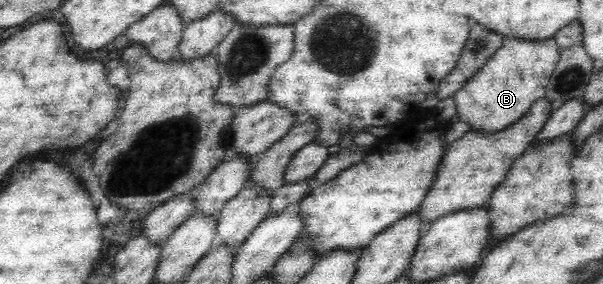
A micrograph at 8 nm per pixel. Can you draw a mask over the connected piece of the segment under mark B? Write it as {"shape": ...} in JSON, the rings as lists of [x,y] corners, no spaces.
{"shape":[[[554,37],[542,39],[540,42],[521,38],[504,38],[503,45],[490,56],[483,67],[478,68],[477,75],[473,75],[462,89],[454,93],[455,102],[457,102],[457,119],[469,123],[475,131],[485,134],[501,131],[521,119],[533,103],[537,102],[537,99],[545,98],[547,85],[561,57],[560,49]]]}

